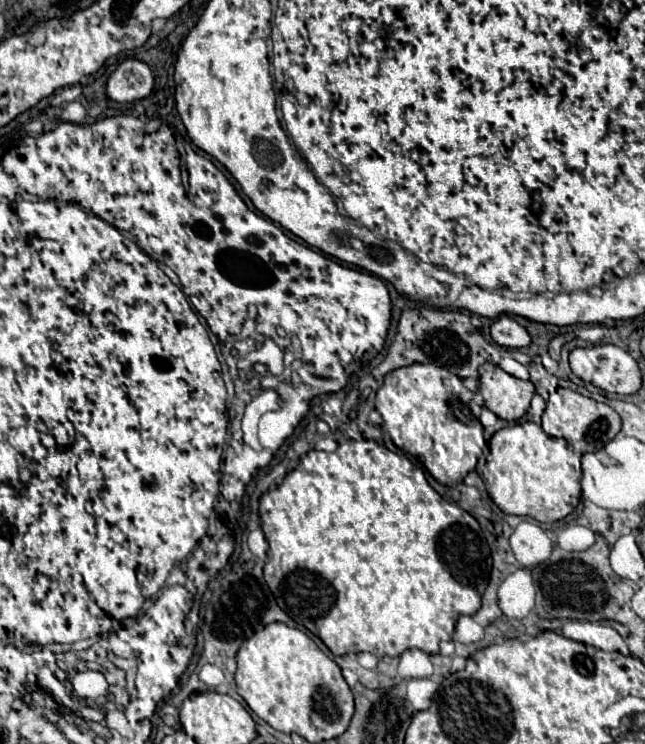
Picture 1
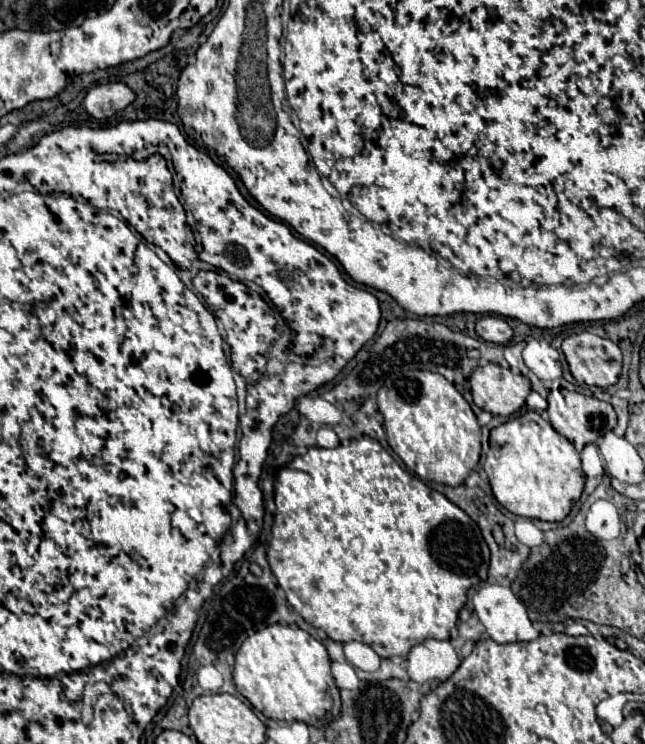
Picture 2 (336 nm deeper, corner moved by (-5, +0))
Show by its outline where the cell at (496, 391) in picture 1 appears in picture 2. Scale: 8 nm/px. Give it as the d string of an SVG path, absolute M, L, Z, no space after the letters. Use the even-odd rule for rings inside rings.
M498 363L478 365L468 383L474 403L480 409L500 417L510 417L516 413L532 391L528 377L514 375L510 369L504 369Z

